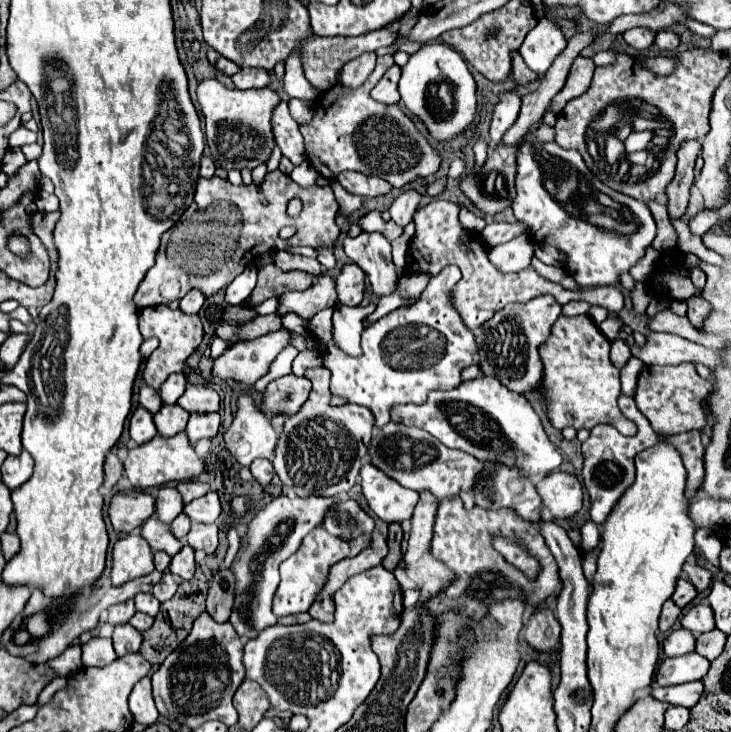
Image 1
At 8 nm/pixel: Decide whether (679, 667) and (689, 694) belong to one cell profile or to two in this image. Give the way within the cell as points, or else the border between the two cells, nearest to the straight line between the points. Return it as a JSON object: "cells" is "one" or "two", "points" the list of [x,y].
{"cells":"two","points":[[660,686],[681,685],[682,683],[689,683],[692,681],[702,680]]}

